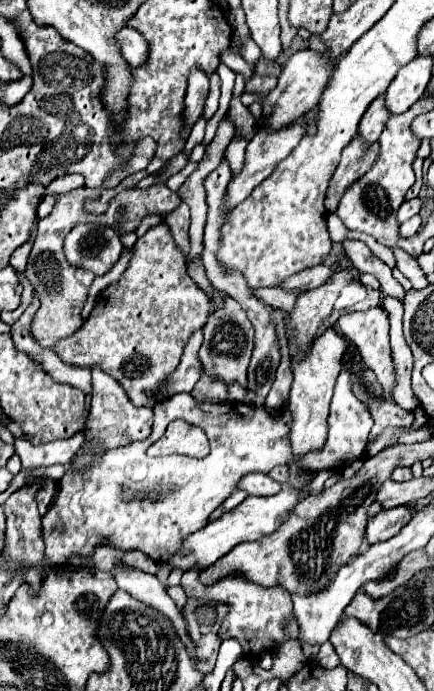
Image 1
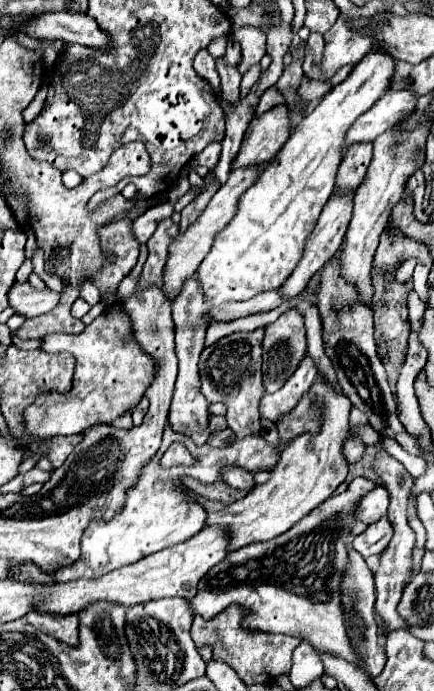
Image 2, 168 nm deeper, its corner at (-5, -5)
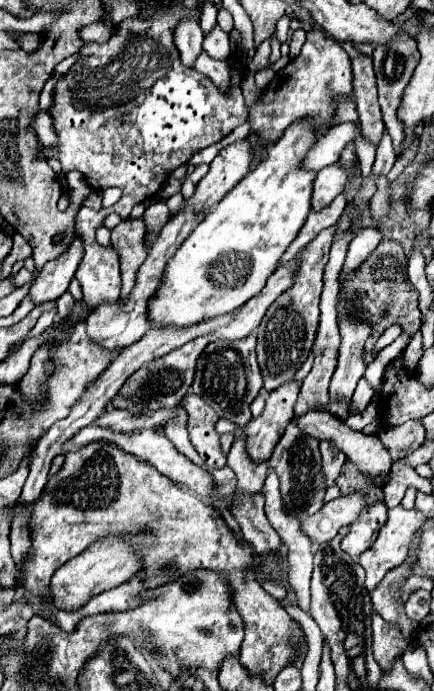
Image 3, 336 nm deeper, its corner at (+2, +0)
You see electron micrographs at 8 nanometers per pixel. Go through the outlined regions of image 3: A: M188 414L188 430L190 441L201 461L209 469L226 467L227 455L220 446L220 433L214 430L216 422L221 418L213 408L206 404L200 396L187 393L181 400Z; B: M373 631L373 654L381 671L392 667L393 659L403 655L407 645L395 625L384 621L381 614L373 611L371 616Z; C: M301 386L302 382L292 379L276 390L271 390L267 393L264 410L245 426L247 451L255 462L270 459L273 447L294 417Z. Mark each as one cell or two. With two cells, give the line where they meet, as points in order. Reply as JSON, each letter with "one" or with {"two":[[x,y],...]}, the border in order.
{"A":"one","B":"one","C":"one"}

